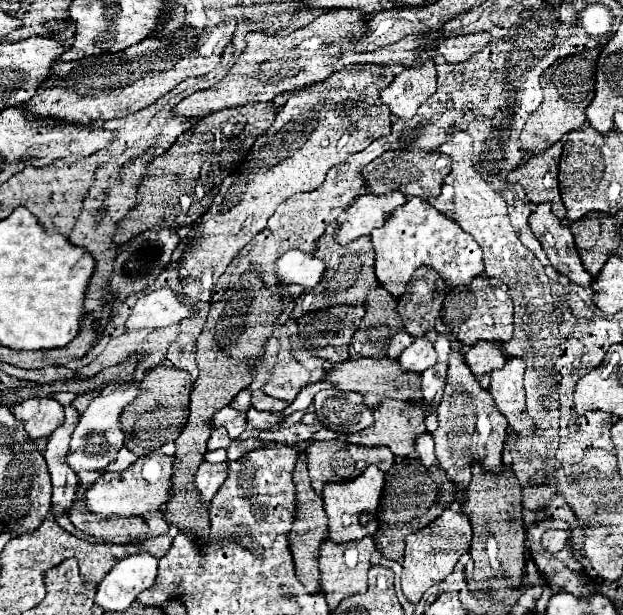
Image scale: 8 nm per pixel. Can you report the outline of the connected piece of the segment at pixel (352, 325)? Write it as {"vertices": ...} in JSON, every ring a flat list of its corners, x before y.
{"vertices":[[335,305,335,307,329,307,329,309,307,313,297,321,301,343,311,355,327,359,331,363,347,361,349,359,349,341,351,341,353,333,359,329,363,315,365,315,363,305]]}

